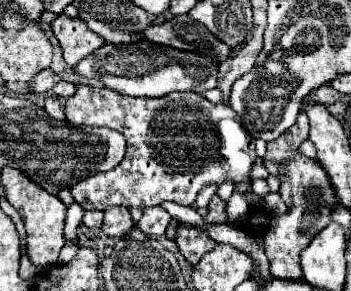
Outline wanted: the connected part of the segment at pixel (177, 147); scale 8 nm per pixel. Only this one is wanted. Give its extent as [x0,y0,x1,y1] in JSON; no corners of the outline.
[64,85,256,209]

